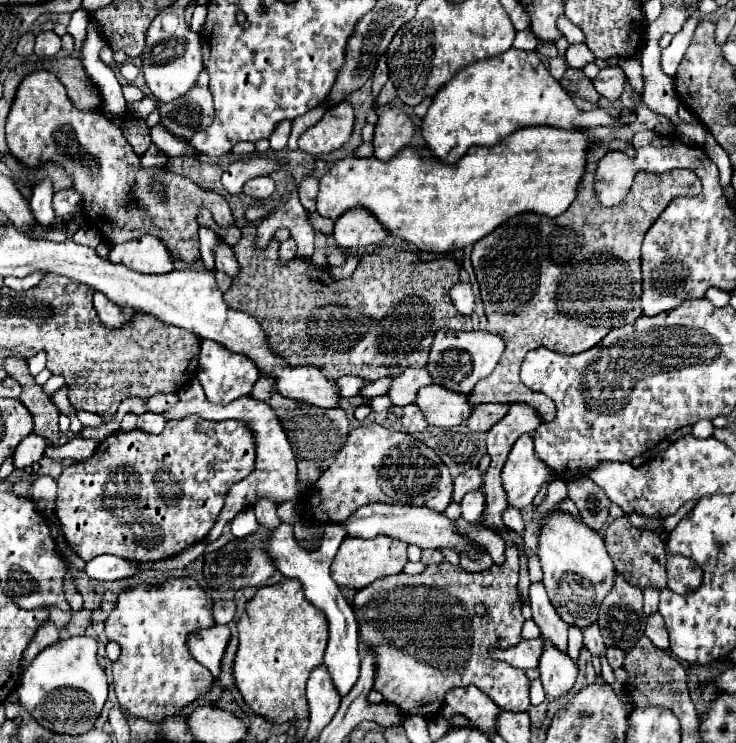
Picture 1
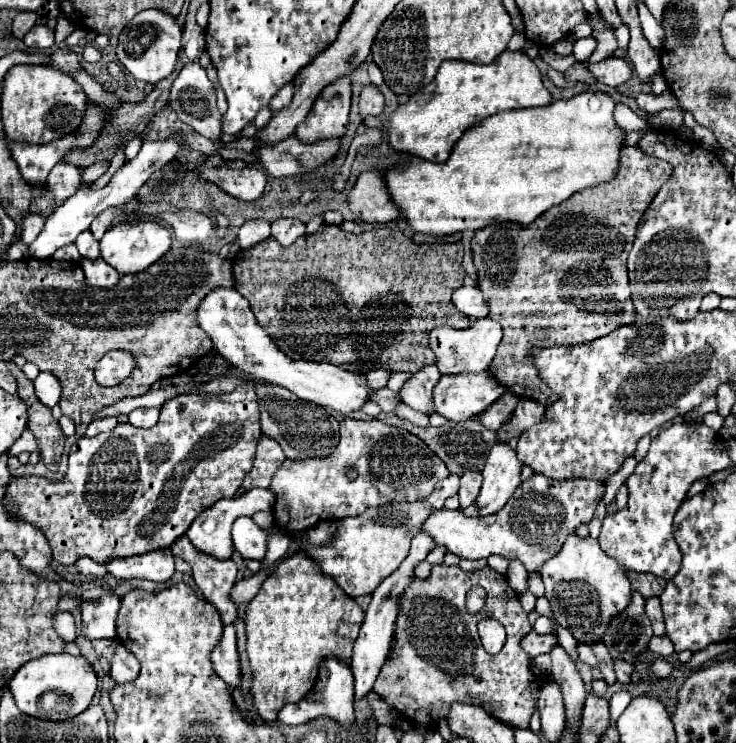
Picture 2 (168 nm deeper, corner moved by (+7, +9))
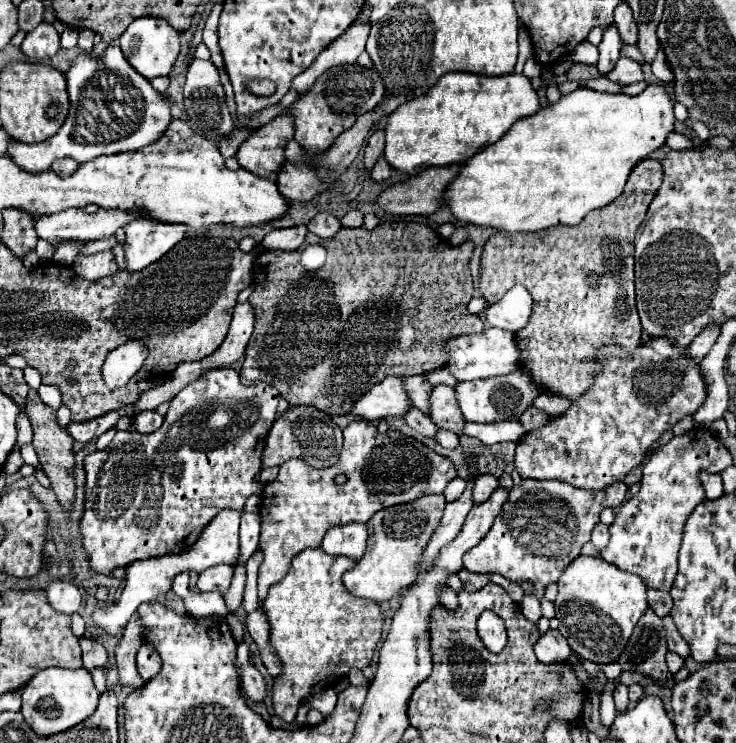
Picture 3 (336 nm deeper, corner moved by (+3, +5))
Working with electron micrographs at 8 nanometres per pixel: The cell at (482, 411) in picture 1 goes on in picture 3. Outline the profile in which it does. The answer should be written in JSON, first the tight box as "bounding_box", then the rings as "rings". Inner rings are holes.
{"bounding_box":[518,406,548,432],"rings":[[[530,406],[518,420],[520,420],[520,424],[530,432],[530,430],[536,430],[536,428],[544,426],[544,424],[548,422],[548,416],[546,416],[544,412],[540,412],[538,408]]]}

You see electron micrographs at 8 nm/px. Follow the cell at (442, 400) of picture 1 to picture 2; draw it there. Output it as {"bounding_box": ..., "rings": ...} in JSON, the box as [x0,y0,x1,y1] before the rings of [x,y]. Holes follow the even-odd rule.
{"bounding_box":[434,370,506,422],"rings":[[[486,370],[480,374],[442,376],[434,390],[436,412],[450,422],[466,422],[494,404],[506,388]]]}

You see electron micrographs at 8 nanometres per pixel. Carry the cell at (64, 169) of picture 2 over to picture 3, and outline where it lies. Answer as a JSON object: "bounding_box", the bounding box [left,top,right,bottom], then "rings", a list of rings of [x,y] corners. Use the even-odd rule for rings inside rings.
{"bounding_box":[52,158,78,178],"rings":[[[66,158],[66,160],[58,160],[58,162],[54,162],[54,164],[52,164],[52,170],[56,170],[62,178],[66,178],[68,174],[74,174],[76,166],[78,166],[78,162]]]}

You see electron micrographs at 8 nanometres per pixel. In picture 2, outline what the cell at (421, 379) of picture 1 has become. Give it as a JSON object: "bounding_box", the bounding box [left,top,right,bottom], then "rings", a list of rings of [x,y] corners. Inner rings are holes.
{"bounding_box":[400,364,440,414],"rings":[[[434,364],[426,366],[424,370],[416,372],[400,390],[404,404],[410,408],[422,412],[422,414],[434,414],[434,402],[432,402],[432,390],[440,380],[440,372]]]}

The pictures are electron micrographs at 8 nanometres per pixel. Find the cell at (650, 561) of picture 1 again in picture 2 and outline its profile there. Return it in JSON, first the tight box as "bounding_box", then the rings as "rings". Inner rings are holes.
{"bounding_box":[628,572,666,598],"rings":[[[628,572],[632,590],[636,590],[638,594],[642,594],[644,598],[652,598],[652,596],[660,596],[664,592],[666,580],[664,578],[656,578],[654,574],[636,574],[636,572]]]}

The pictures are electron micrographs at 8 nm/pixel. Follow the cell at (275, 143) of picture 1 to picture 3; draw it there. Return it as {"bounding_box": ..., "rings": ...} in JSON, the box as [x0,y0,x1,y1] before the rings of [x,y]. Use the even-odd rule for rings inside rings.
{"bounding_box":[290,18,370,94],"rings":[[[358,18],[358,22],[352,24],[328,50],[324,50],[324,54],[320,54],[320,58],[304,74],[298,74],[292,80],[290,88],[304,94],[312,88],[312,82],[316,82],[320,74],[324,74],[324,70],[330,70],[332,66],[356,62],[358,56],[364,52],[368,32],[370,32],[370,26],[364,24],[362,18]]]}

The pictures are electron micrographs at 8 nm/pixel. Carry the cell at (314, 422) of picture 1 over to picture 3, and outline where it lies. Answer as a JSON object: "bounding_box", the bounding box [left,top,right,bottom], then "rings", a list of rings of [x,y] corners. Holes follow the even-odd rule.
{"bounding_box":[262,406,342,468],"rings":[[[290,406],[280,418],[272,424],[266,448],[262,456],[264,466],[280,466],[290,458],[300,458],[312,468],[326,468],[338,462],[342,450],[342,430],[332,422],[332,418],[314,406]]]}

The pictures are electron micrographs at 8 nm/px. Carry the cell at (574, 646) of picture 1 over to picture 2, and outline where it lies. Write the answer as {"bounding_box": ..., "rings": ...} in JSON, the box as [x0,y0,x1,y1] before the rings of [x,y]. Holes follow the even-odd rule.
{"bounding_box":[578,644,598,668],"rings":[[[578,644],[578,654],[580,654],[580,660],[584,664],[588,664],[590,668],[598,668],[598,660],[596,660],[596,656],[594,656],[594,652],[592,652],[590,646],[580,646]]]}

